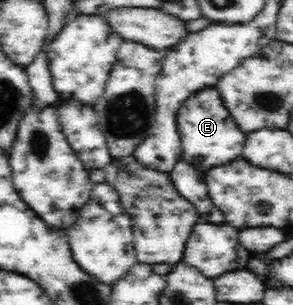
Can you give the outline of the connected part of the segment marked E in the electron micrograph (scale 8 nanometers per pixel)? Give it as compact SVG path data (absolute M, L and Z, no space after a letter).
M209 87L208 92L198 92L198 96L190 96L184 104L186 108L178 110L178 132L182 136L182 148L186 162L200 170L210 170L220 164L228 164L242 154L242 146L246 142L246 133L234 124L235 120L224 106L219 92Z

